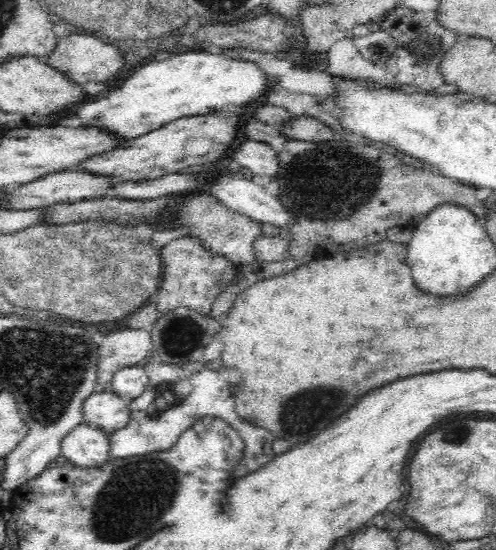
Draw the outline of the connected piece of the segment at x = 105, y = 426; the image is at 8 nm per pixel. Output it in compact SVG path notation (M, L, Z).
M112 391L93 392L83 402L83 422L110 435L130 420L129 401Z

